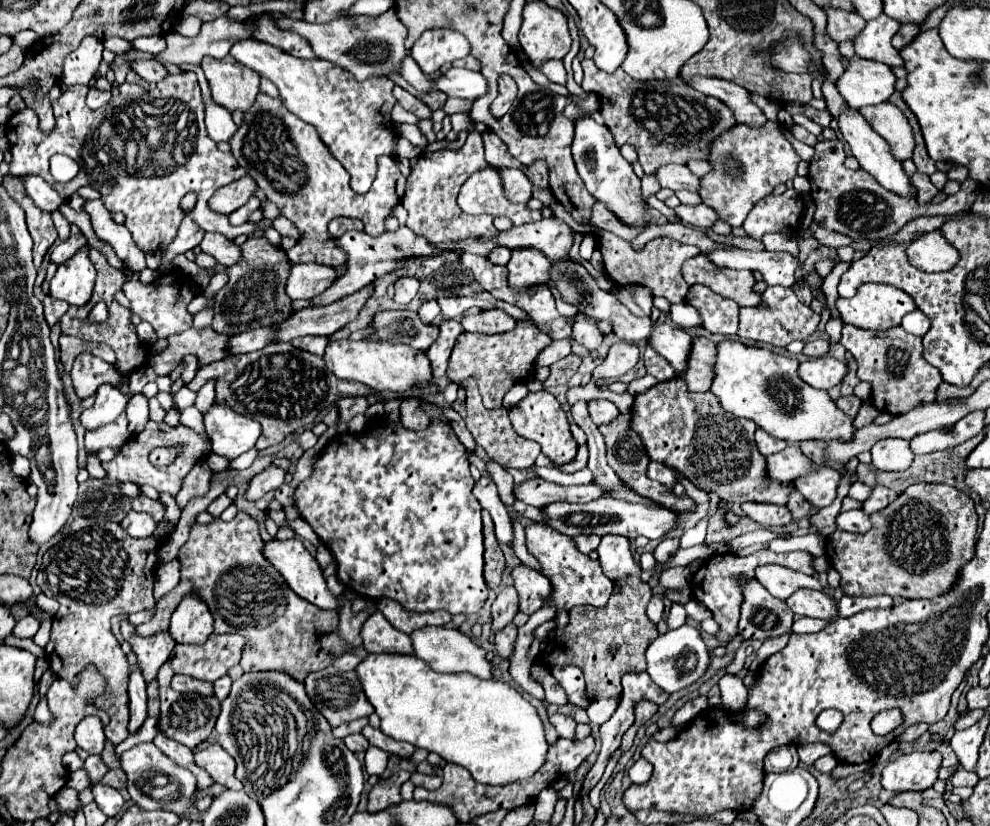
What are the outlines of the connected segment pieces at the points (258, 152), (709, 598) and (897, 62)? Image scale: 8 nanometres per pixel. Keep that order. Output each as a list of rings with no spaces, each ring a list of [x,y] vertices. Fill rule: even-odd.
[[[260,94],[260,110],[250,110],[244,114],[244,124],[240,132],[230,140],[232,154],[240,166],[256,180],[256,184],[266,192],[268,200],[274,202],[286,218],[296,226],[302,240],[287,250],[286,255],[292,264],[316,262],[326,266],[344,264],[344,254],[336,250],[332,238],[328,236],[328,222],[334,216],[348,216],[364,220],[366,232],[370,236],[380,236],[384,228],[384,218],[390,216],[394,204],[400,202],[406,186],[406,178],[398,172],[394,156],[382,156],[378,160],[376,180],[366,194],[356,194],[348,184],[348,172],[338,164],[328,148],[320,142],[316,128],[300,118],[296,118],[280,100]],[[300,164],[304,170],[300,170]],[[400,178],[400,194],[396,192]]]
[[[760,550],[760,552],[754,552],[750,556],[736,556],[736,554],[722,554],[722,556],[714,556],[710,560],[706,560],[698,574],[694,574],[692,578],[692,594],[694,598],[704,604],[712,614],[714,614],[714,620],[720,624],[720,632],[718,632],[718,638],[726,644],[730,642],[736,634],[738,634],[738,618],[740,618],[740,604],[742,604],[742,590],[736,582],[736,574],[748,574],[748,576],[754,576],[754,568],[756,566],[762,566],[762,564],[780,564],[780,566],[786,566],[786,568],[792,568],[792,570],[800,570],[804,574],[810,574],[814,576],[816,570],[814,570],[814,564],[812,564],[812,556],[808,552],[786,552],[786,554],[776,554],[772,550]]]
[[[880,14],[874,20],[868,20],[866,26],[854,38],[856,56],[866,60],[878,60],[888,66],[902,66],[898,50],[892,46],[892,36],[900,28],[900,22]]]

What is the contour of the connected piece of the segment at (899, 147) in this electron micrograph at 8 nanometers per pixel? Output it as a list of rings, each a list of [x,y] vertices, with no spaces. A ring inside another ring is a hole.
[[[882,102],[878,106],[864,106],[860,114],[868,120],[868,124],[878,132],[892,148],[892,152],[906,160],[912,156],[914,138],[906,116],[890,102]]]

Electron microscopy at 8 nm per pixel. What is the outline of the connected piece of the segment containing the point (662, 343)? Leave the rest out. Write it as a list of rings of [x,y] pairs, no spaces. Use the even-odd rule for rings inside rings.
[[[654,322],[648,336],[648,346],[662,354],[674,366],[676,374],[680,374],[680,370],[684,370],[684,358],[688,358],[688,346],[692,346],[692,338],[678,326],[656,326]]]

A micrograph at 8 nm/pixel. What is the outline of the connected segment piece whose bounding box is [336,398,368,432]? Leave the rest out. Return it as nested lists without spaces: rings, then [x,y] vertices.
[[[340,398],[340,402],[336,402],[338,408],[338,418],[342,414],[342,418],[346,420],[346,432],[348,432],[348,422],[356,416],[356,414],[364,414],[368,408],[366,398]]]

